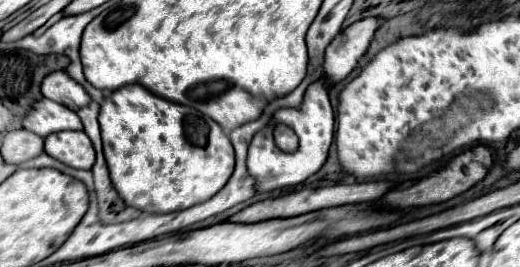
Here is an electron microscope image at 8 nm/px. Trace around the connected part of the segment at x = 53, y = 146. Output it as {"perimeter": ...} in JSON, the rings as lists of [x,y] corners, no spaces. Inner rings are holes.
{"perimeter":[[[85,132],[51,134],[45,138],[45,152],[71,168],[91,170],[95,162],[95,150]]]}

